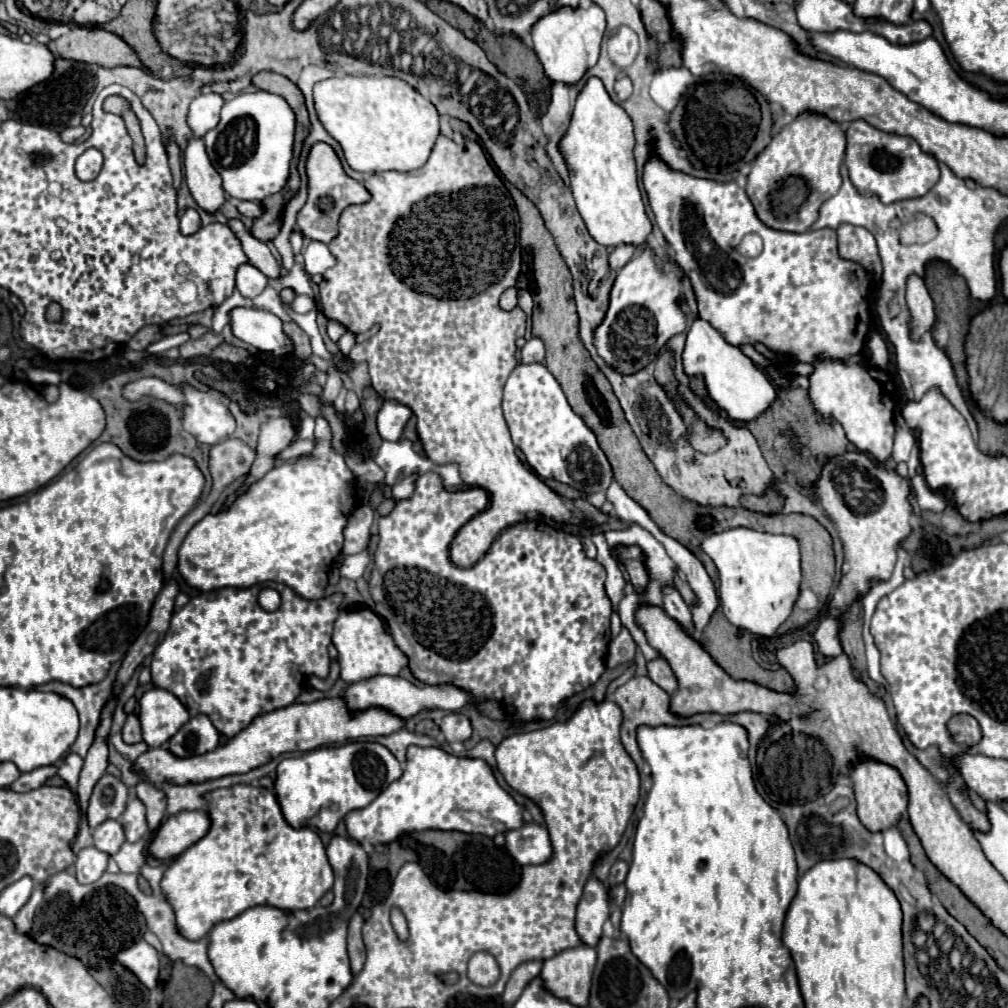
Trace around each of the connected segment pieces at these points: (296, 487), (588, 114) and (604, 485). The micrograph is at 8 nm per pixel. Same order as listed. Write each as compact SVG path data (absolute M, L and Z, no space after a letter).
M323 416L315 418L315 448L307 456L299 456L295 462L281 462L269 470L257 484L251 484L227 512L207 514L197 522L179 548L179 572L189 586L209 592L215 588L251 588L263 582L279 582L289 586L297 596L305 600L319 600L325 596L327 574L335 556L343 548L343 528L351 512L351 502L357 502L355 474L347 466L343 454L331 446L331 428Z
M587 78L575 100L573 116L559 142L559 150L563 158L571 158L567 168L577 210L589 234L603 246L619 246L623 242L643 246L651 232L637 184L633 146L633 124L627 112L611 100L599 78Z
M519 362L515 366L505 382L503 412L513 444L525 454L527 464L537 472L537 476L569 484L589 496L609 488L613 472L605 452L599 448L595 434L587 428L583 418L573 412L561 386L545 364Z

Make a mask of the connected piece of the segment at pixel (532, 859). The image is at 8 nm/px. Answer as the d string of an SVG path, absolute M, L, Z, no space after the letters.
M523 824L521 828L507 832L507 850L521 866L545 864L553 856L549 832L537 824Z

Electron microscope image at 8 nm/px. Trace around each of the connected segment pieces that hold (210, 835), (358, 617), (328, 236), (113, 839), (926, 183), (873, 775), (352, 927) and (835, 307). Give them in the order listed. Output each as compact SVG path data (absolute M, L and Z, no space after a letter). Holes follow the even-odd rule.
M237 784L207 794L207 800L211 830L197 844L177 856L161 880L161 888L175 908L177 926L185 938L201 940L211 932L215 924L231 920L253 906L273 906L289 912L309 910L327 890L333 888L333 870L327 862L321 838L311 828L293 828L287 824L277 796L271 790Z
M361 608L353 612L343 610L335 620L333 644L339 652L337 658L341 666L341 680L345 680L347 684L353 684L353 680L365 680L365 676L377 676L377 674L397 676L409 664L409 658L397 648L381 616L369 608Z
M323 142L315 144L309 152L307 178L309 178L309 198L307 198L307 204L303 206L303 210L297 216L297 224L307 238L319 240L319 242L329 242L329 240L333 240L333 236L337 236L339 214L349 204L369 202L371 194L367 192L367 188L363 184L359 184L357 180L353 180L345 174L335 150L329 144L323 144Z
M105 820L93 830L93 844L101 852L107 852L113 856L121 848L123 842L125 842L125 834L117 820Z
M855 120L845 130L845 138L845 166L849 170L851 184L861 194L875 194L883 204L925 196L939 180L937 160L925 154L919 144L909 136L887 134L873 128L865 120Z
M859 758L851 768L851 782L857 798L857 816L867 830L891 828L907 810L907 786L897 768L873 758Z
M355 912L349 920L349 934L347 934L347 950L351 958L351 970L355 976L361 972L365 962L365 946L361 938L361 928L363 928L363 918L359 912Z
M651 154L651 158L645 162L645 168L643 168L643 188L647 192L647 198L649 198L649 206L651 206L651 212L655 216L655 222L657 226L661 228L665 240L669 242L669 246L673 248L673 258L675 262L685 270L685 274L691 278L691 284L693 284L693 290L695 290L695 296L697 296L697 304L699 304L699 316L709 322L729 344L733 346L739 346L739 344L753 344L753 342L761 342L765 346L769 346L771 350L779 352L779 354L791 354L795 356L799 362L807 362L807 364L813 364L821 358L825 360L843 360L843 358L849 358L853 354L859 354L865 346L865 336L869 334L871 330L871 312L869 312L869 304L867 304L867 296L869 296L869 290L871 290L871 278L869 278L869 272L855 264L855 262L849 262L849 260L843 260L839 254L837 254L837 234L835 230L831 228L823 228L823 230L807 230L803 234L795 234L795 232L781 232L781 230L773 230L769 226L765 226L755 210L753 210L753 204L751 200L747 198L745 190L739 188L733 180L731 182L715 182L715 180L707 180L707 178L695 178L695 176L689 176L685 172L677 172L673 168L667 166L667 162L663 162L659 156ZM749 232L757 232L761 238L763 238L763 252L757 256L757 258L743 258L739 252L737 252L737 244L741 242L741 238Z

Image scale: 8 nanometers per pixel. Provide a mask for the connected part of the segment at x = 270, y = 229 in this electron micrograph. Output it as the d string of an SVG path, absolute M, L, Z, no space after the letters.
M287 184L281 192L277 192L277 196L269 196L269 200L261 202L263 206L263 216L255 220L251 232L257 240L261 242L269 242L279 234L281 228L281 212L283 206L289 202L289 198L293 198L293 194L297 192L299 184Z

